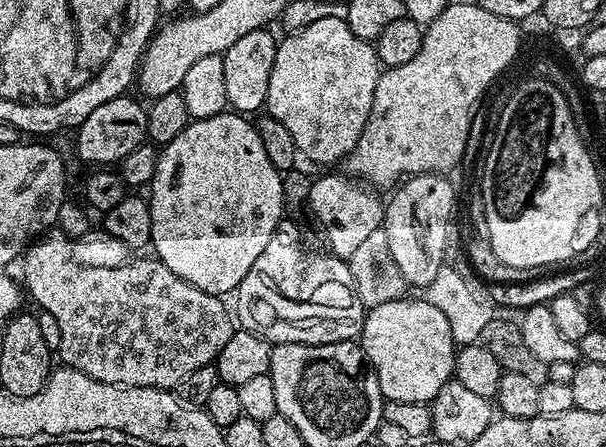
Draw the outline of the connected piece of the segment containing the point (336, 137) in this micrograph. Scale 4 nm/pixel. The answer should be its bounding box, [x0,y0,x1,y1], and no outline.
[264,18,380,164]

